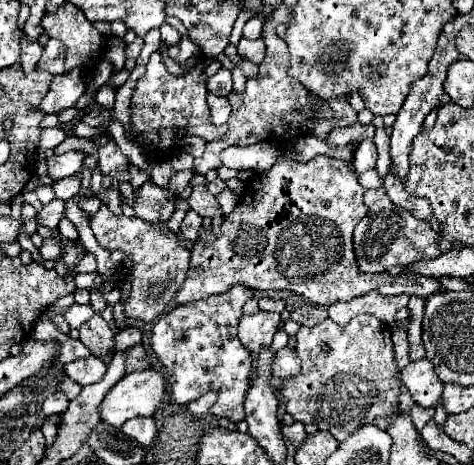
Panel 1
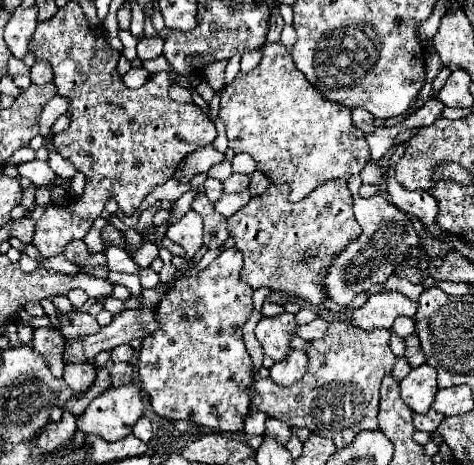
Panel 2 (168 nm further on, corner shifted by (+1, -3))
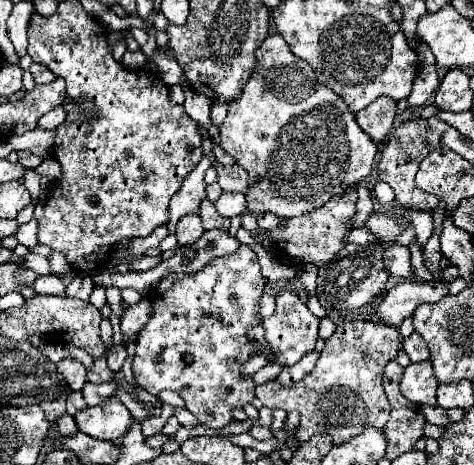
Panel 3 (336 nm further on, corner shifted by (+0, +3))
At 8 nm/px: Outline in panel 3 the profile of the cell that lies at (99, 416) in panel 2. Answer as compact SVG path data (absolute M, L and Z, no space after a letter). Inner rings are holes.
M116 397L106 399L96 407L78 411L74 419L82 433L102 441L116 441L124 437L132 425L130 411Z

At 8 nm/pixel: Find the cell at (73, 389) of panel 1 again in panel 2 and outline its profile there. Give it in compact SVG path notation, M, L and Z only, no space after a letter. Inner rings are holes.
M39 327L33 333L33 349L47 357L47 365L56 378L62 378L65 365L61 363L59 355L63 351L65 337L57 327Z

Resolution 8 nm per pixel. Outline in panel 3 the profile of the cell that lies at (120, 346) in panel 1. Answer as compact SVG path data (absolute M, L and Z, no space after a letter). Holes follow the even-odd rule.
M114 345L108 355L106 355L106 361L108 361L108 367L118 373L126 361L126 347L124 345Z

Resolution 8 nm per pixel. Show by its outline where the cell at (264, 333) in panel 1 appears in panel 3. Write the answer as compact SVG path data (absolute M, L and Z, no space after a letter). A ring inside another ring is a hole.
M282 291L276 295L276 311L262 321L262 327L266 329L266 339L270 347L276 353L276 361L280 365L296 365L306 353L314 351L316 339L318 339L318 323L320 319L310 313L310 309L300 301L300 297L292 291Z

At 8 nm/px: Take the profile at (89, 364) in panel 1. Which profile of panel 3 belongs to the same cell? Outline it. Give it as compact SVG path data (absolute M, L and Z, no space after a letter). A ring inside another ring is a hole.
M62 359L58 365L58 373L66 379L70 391L82 391L84 383L86 383L86 367L76 361L76 359Z

